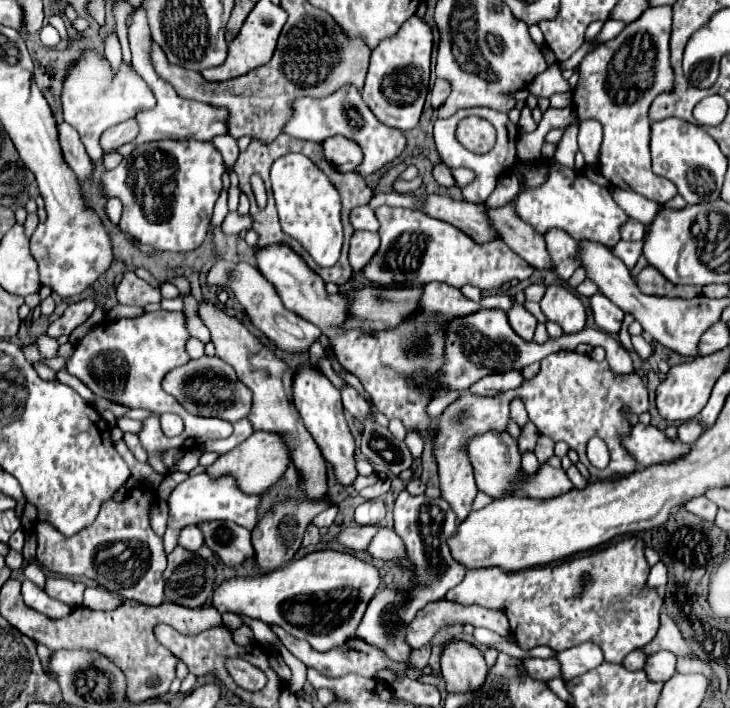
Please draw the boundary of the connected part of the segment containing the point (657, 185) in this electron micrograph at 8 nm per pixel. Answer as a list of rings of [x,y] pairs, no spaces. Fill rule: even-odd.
[[[653,6],[641,18],[627,24],[623,32],[599,44],[579,64],[579,84],[573,92],[573,106],[579,120],[595,118],[603,126],[603,146],[599,154],[599,172],[617,188],[637,192],[659,204],[677,194],[675,184],[651,170],[649,158],[649,106],[661,92],[671,90],[673,70],[669,64],[671,6]]]

